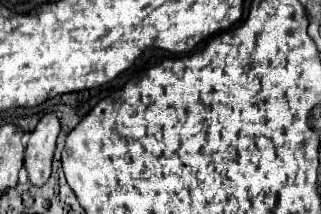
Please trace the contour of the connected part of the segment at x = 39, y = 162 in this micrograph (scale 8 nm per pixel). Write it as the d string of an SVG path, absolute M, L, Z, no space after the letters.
M55 112L45 114L31 132L25 150L25 168L29 172L31 184L35 186L45 184L51 174L51 160L55 152L57 134L59 134L59 118L55 116Z

